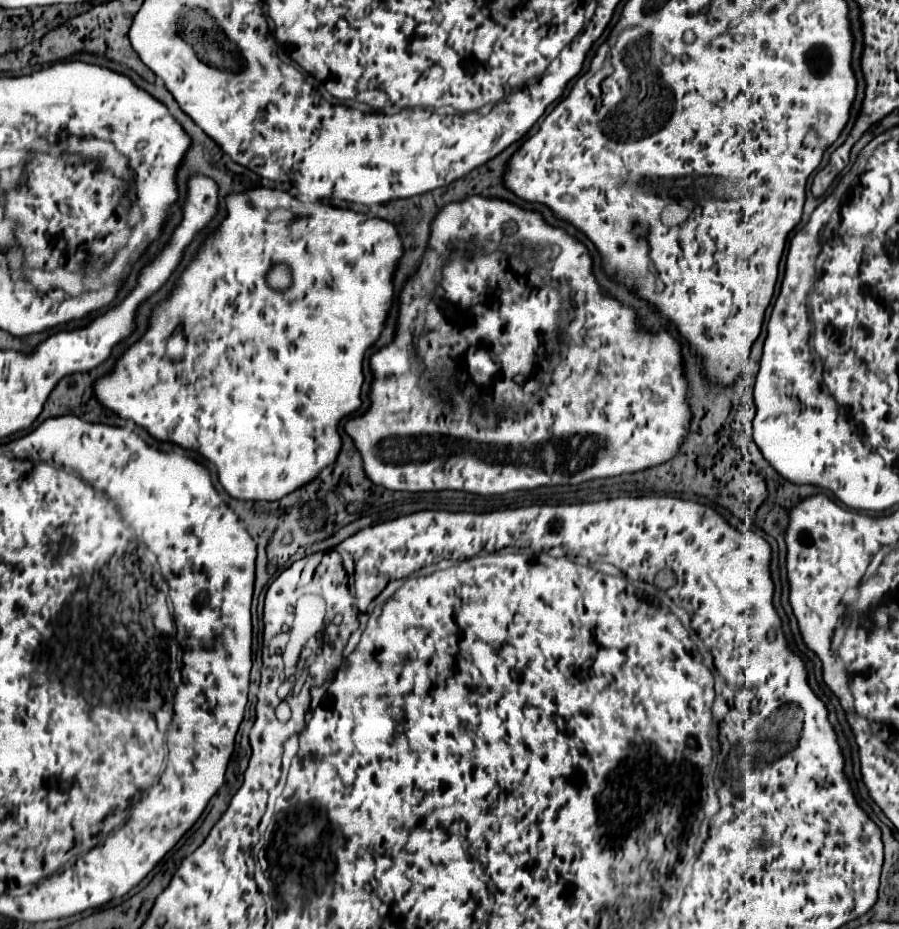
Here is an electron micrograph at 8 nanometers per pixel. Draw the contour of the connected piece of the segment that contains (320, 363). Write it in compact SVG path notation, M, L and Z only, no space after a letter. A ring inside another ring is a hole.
M258 186L246 193L236 193L226 197L226 207L228 207L228 217L222 221L220 229L202 245L198 257L190 263L190 267L180 275L180 281L172 299L159 304L154 309L149 319L146 337L136 345L132 345L120 357L120 361L116 363L116 369L110 375L102 377L94 385L94 389L96 389L98 401L104 407L116 411L124 419L132 419L140 427L146 427L152 437L160 441L176 443L184 449L194 449L202 457L212 461L218 469L218 479L230 497L246 499L246 501L276 501L286 493L292 493L294 489L312 481L326 465L334 463L340 451L338 423L340 419L344 419L346 415L350 415L360 407L360 391L364 383L362 359L368 347L380 337L382 323L392 305L392 295L394 295L392 273L402 255L402 243L396 233L396 227L388 221L368 219L364 213L336 209L322 203L301 203L298 197L281 189ZM280 211L286 211L286 219L280 219ZM272 263L290 265L292 277L294 277L294 285L290 291L276 293L266 285L264 275ZM192 289L194 289L194 299L188 299ZM172 303L178 303L178 309L172 309Z

